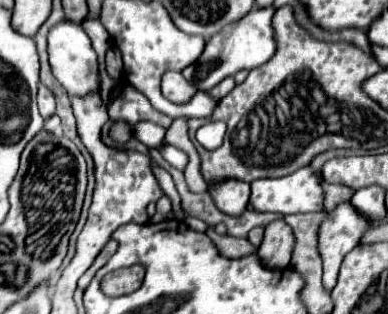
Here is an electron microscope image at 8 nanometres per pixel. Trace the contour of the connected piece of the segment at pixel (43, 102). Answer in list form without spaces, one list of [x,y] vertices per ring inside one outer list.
[[[40,84],[38,86],[38,108],[40,108],[40,114],[46,118],[50,118],[56,110],[56,102],[54,102],[54,94],[44,86]]]

